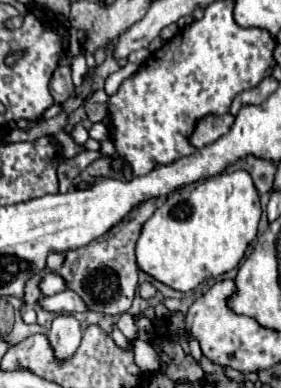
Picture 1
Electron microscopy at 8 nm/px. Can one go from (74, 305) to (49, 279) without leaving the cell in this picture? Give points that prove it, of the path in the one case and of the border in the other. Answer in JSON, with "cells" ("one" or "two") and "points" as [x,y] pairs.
{"cells":"two","points":[[42,294],[52,295],[64,291],[65,289],[69,289]]}

